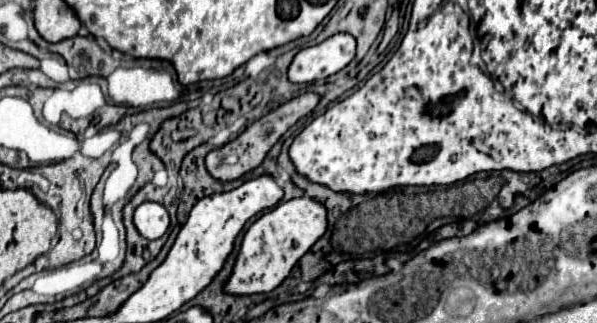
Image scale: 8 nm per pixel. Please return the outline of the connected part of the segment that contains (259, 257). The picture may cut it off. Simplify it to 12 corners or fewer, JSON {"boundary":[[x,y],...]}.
{"boundary":[[309,196],[265,212],[243,236],[229,294],[277,288],[325,234]]}

